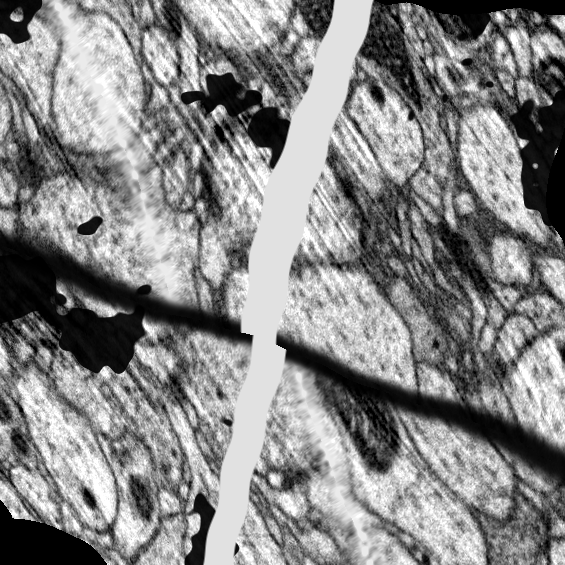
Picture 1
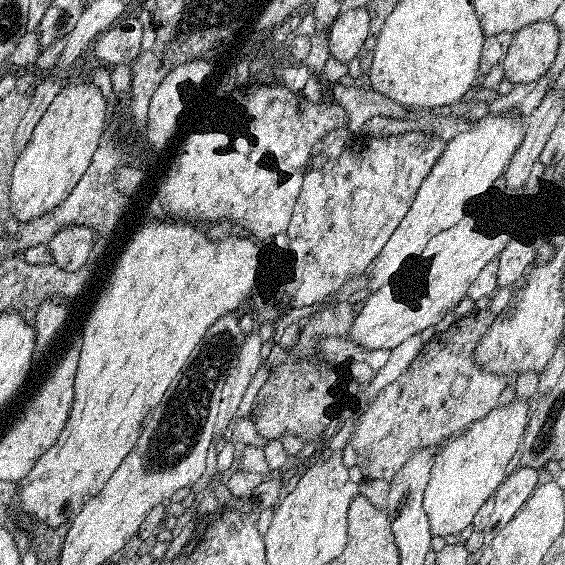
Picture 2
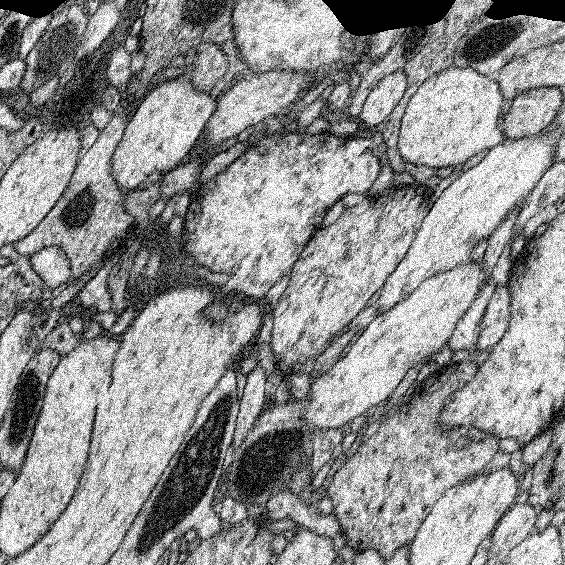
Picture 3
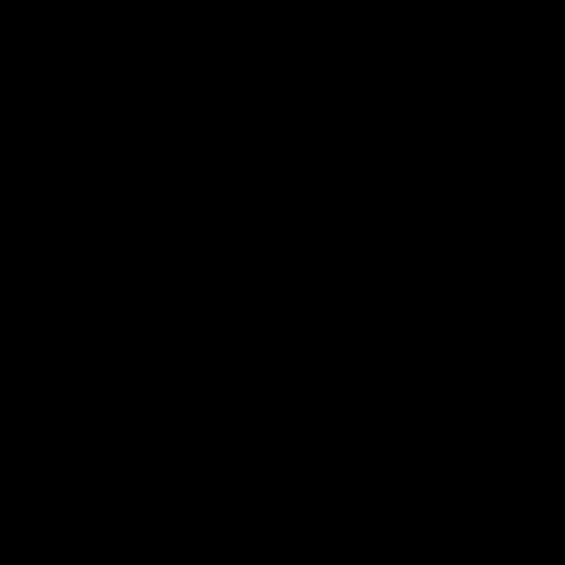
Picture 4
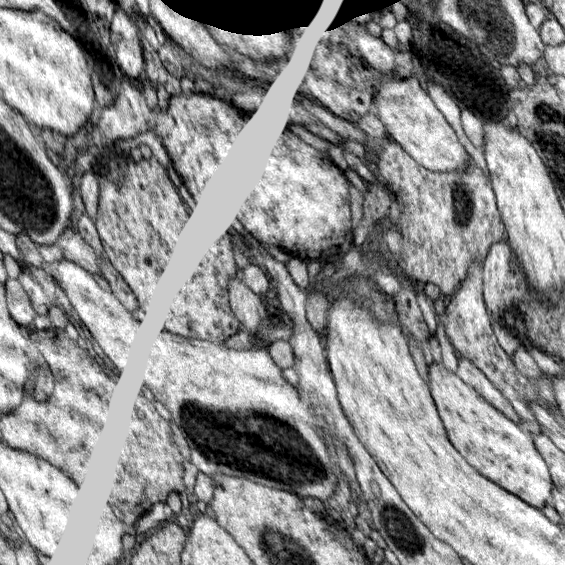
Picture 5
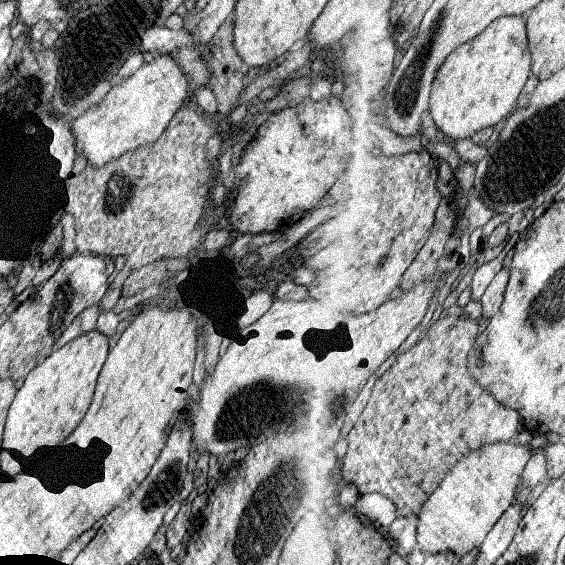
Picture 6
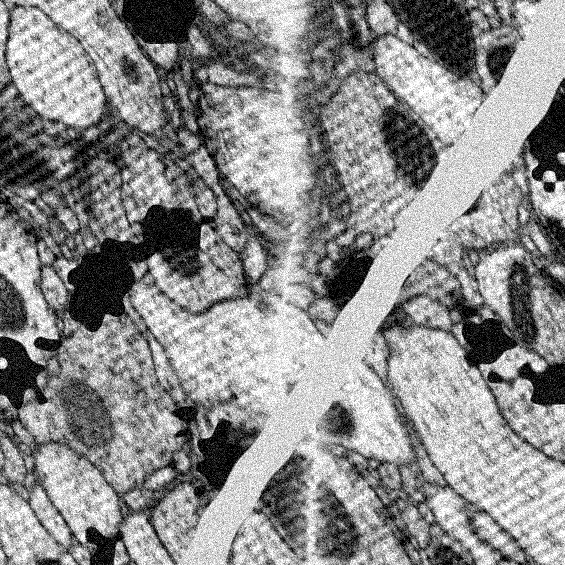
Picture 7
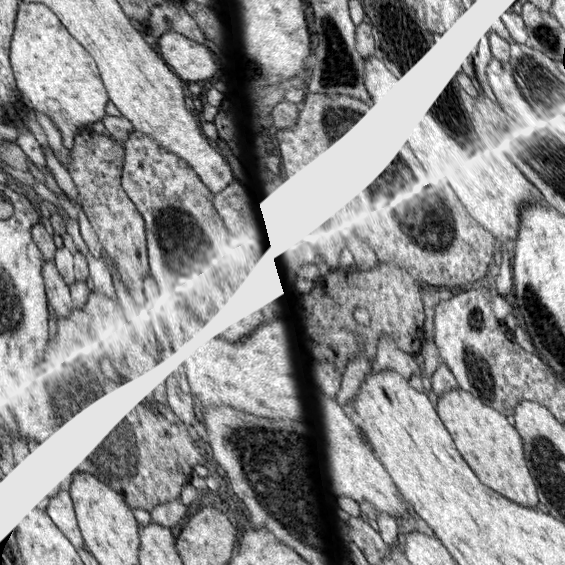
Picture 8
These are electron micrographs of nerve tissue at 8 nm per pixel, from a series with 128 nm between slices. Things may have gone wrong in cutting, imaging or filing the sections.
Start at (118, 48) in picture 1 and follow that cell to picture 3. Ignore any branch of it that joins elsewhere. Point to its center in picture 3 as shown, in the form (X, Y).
(449, 120)

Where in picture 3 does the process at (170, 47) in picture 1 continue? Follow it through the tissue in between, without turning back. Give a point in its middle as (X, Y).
(379, 101)

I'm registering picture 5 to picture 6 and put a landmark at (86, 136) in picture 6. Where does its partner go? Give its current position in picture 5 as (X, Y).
(478, 159)

